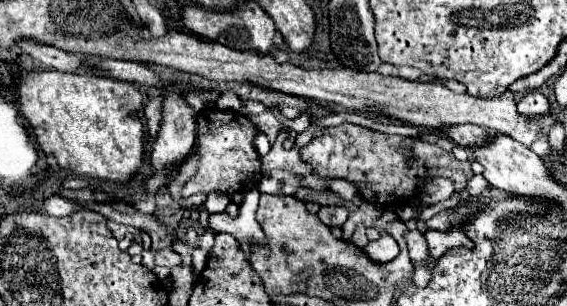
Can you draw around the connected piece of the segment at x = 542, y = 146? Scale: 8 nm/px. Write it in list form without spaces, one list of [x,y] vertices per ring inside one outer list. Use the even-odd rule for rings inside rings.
[[[545,134],[539,136],[538,141],[535,141],[530,147],[540,157],[546,157],[551,154],[551,147]]]

